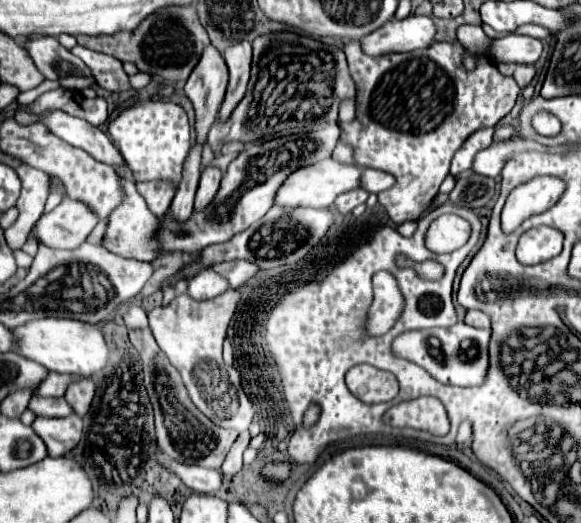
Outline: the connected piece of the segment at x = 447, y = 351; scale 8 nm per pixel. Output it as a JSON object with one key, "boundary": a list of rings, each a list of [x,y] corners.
{"boundary":[[[456,323],[454,327],[436,327],[436,329],[420,329],[406,331],[394,339],[394,353],[406,361],[412,361],[426,369],[436,381],[468,387],[482,385],[488,375],[488,343],[490,329],[470,327],[466,323]]]}

